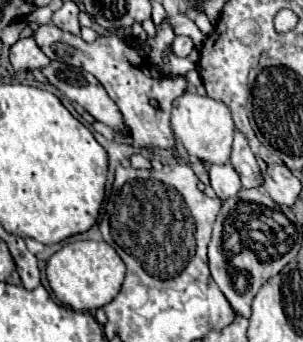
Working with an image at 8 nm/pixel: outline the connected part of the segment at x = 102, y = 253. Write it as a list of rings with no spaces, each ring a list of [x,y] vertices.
[[[74,241],[56,251],[46,265],[46,277],[56,299],[74,311],[96,311],[110,303],[124,281],[126,267],[106,241]]]

